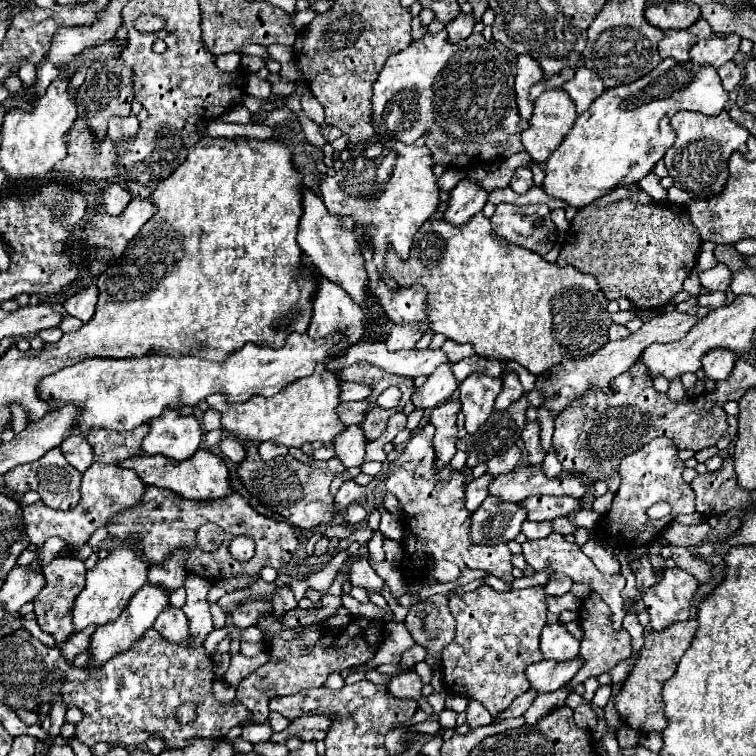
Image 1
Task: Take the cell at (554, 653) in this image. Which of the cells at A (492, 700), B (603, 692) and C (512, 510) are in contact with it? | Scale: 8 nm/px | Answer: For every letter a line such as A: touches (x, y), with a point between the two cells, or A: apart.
A: touches (539, 642)
B: apart
C: apart

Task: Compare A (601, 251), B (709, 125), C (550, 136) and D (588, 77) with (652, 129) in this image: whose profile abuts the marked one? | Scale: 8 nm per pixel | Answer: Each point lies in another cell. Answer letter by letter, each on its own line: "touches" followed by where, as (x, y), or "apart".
A: touches (585, 205)
B: touches (675, 131)
C: touches (563, 139)
D: touches (591, 103)

